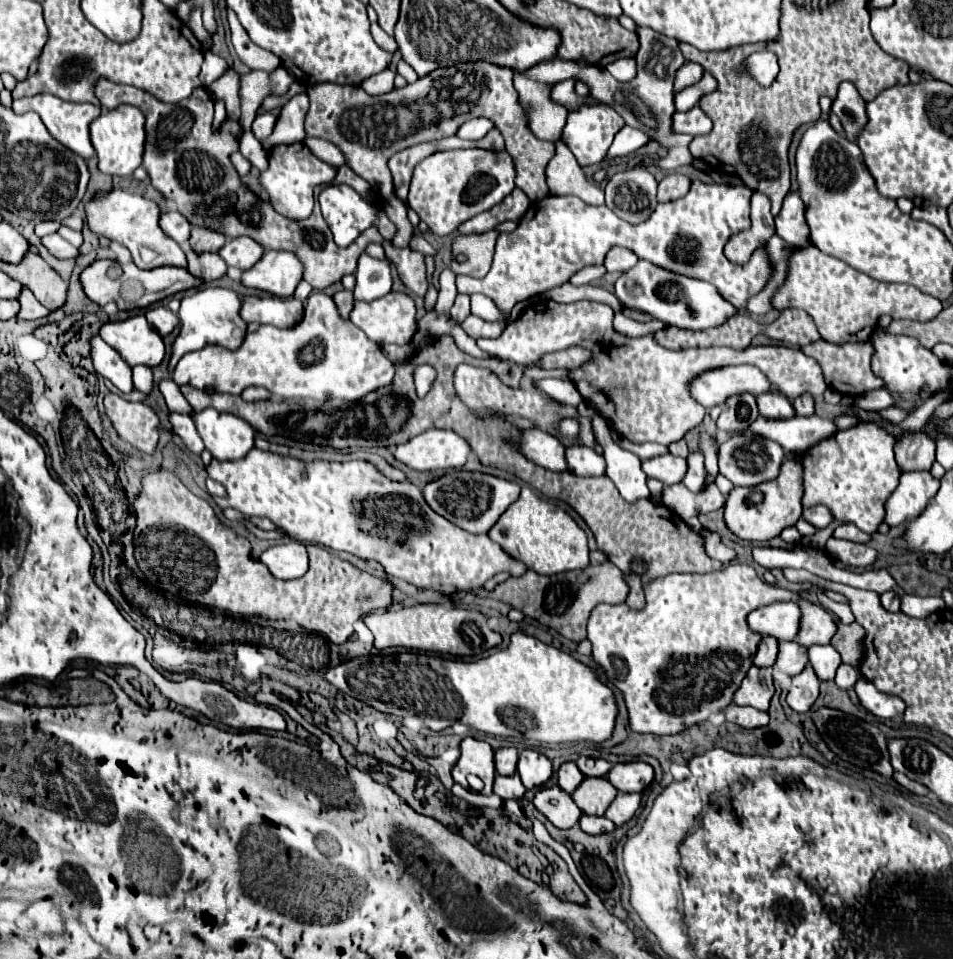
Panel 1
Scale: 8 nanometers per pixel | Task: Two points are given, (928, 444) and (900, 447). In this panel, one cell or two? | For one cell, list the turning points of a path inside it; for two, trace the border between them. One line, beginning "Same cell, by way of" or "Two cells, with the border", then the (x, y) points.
Same cell, by way of (919, 438), (903, 445)

